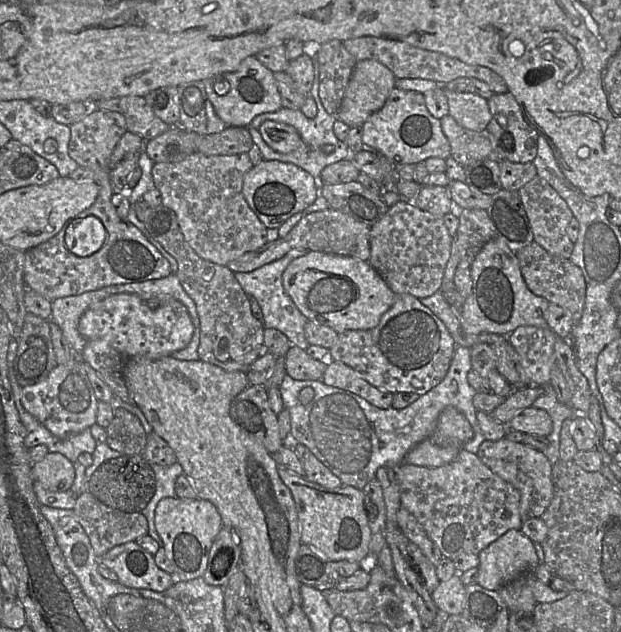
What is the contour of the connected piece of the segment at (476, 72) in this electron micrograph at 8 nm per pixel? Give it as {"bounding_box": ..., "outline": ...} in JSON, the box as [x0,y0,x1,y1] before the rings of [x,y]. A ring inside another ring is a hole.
{"bounding_box":[342,36,508,94],"outline":[[[362,36],[342,42],[357,62],[366,59],[379,61],[385,65],[396,78],[420,78],[431,80],[439,84],[446,84],[460,77],[473,77],[488,84],[495,94],[508,91],[508,86],[504,79],[488,67],[467,64],[439,52],[418,48],[406,42],[374,36]]]}

